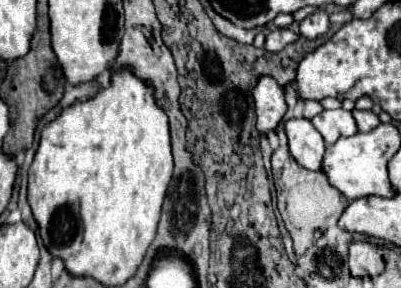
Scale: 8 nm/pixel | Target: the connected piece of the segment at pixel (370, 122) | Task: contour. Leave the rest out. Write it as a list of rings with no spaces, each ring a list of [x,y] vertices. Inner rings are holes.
[[[353,109],[351,113],[353,113],[353,119],[355,119],[357,129],[359,129],[361,133],[367,133],[367,131],[375,129],[375,127],[381,123],[379,117],[377,117],[373,111],[359,111],[359,109]]]

